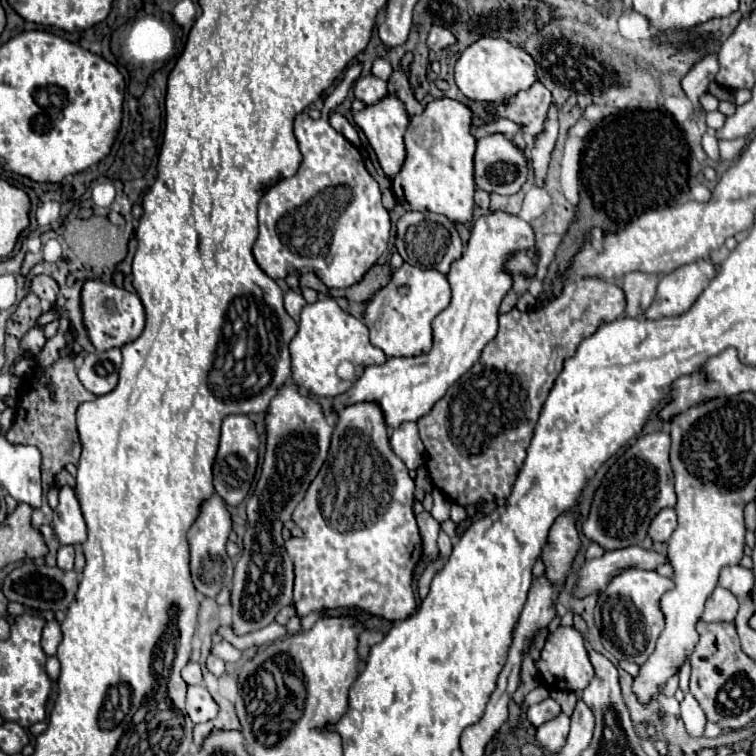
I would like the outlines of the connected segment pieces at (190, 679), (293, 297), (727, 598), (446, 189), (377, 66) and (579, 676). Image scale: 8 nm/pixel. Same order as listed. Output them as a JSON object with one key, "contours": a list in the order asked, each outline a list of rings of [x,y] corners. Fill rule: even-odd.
{"contours":[[[[187,663],[187,667],[181,671],[181,675],[183,675],[187,685],[197,685],[203,679],[201,667],[197,663]]],[[[289,289],[289,291],[285,293],[285,309],[287,309],[287,313],[289,313],[295,321],[299,321],[299,313],[301,313],[303,305],[305,305],[305,299],[303,299],[299,293],[295,293],[293,289]]],[[[715,587],[711,597],[705,603],[705,611],[701,615],[703,621],[733,621],[739,611],[739,601],[725,587]]],[[[435,99],[431,101],[417,123],[409,123],[405,133],[405,161],[401,171],[393,177],[393,193],[399,199],[409,203],[411,211],[433,211],[447,215],[453,223],[471,223],[473,221],[473,155],[475,155],[475,137],[469,135],[471,129],[471,109],[453,99]]],[[[377,59],[375,63],[373,63],[373,75],[375,77],[379,77],[379,79],[383,79],[383,81],[387,81],[389,77],[391,77],[391,73],[393,73],[393,67],[385,61],[385,59]]],[[[557,627],[555,633],[547,637],[547,643],[541,651],[541,657],[537,661],[537,671],[543,677],[543,683],[551,689],[567,689],[573,693],[581,693],[587,683],[595,677],[595,671],[591,667],[587,649],[583,645],[583,637],[575,627]]]]}

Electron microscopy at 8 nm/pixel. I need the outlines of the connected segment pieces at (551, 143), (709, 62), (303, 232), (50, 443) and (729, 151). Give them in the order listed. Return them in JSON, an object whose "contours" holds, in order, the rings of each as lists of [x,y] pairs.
{"contours":[[[[551,105],[549,119],[545,123],[545,131],[537,137],[535,145],[529,149],[531,151],[531,167],[535,171],[535,185],[543,187],[545,175],[547,175],[547,165],[549,165],[549,155],[555,147],[557,139],[557,107]]],[[[711,53],[711,55],[705,55],[699,63],[695,63],[695,65],[691,67],[691,71],[683,77],[683,81],[681,81],[683,91],[685,91],[685,95],[691,99],[691,103],[695,105],[697,111],[701,109],[699,97],[701,97],[703,93],[707,93],[707,87],[709,87],[709,83],[715,79],[717,71],[719,71],[717,53]]],[[[359,62],[346,69],[342,81],[326,97],[317,121],[307,113],[295,117],[293,131],[303,153],[301,167],[293,177],[267,189],[259,201],[259,237],[253,257],[271,279],[313,271],[327,287],[349,287],[359,283],[387,249],[391,219],[381,203],[379,185],[367,173],[361,153],[329,125],[330,110],[345,100],[361,71]]],[[[61,357],[49,369],[37,369],[25,385],[27,391],[21,391],[15,407],[15,423],[7,431],[7,441],[15,445],[35,445],[41,451],[41,475],[43,475],[43,493],[53,485],[55,475],[67,465],[77,463],[81,455],[81,443],[75,427],[75,411],[83,401],[93,401],[91,395],[77,379],[73,357]]],[[[745,137],[731,139],[731,141],[721,139],[721,141],[719,141],[719,151],[721,151],[721,157],[723,157],[725,161],[733,161],[735,157],[739,157],[739,153],[741,153],[741,151],[743,151],[743,147],[745,147],[745,143],[747,143],[747,139],[745,139]]]]}

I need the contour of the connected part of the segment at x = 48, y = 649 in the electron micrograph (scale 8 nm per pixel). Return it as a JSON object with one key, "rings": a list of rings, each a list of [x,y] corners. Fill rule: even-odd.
{"rings":[[[56,620],[46,623],[42,632],[41,646],[46,656],[56,654],[57,647],[61,641],[61,628]]]}

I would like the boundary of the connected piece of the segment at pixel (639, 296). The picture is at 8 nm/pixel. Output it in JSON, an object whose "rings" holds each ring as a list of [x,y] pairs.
{"rings":[[[631,273],[623,279],[623,291],[627,297],[627,315],[643,317],[643,311],[651,305],[655,297],[655,287],[659,283],[659,275],[639,275]]]}

